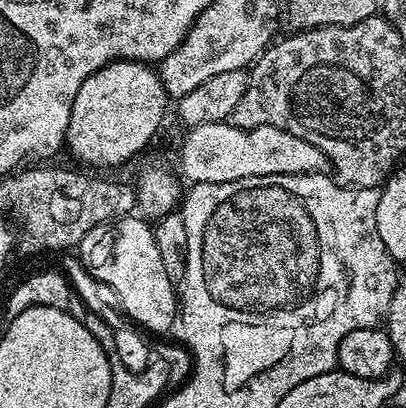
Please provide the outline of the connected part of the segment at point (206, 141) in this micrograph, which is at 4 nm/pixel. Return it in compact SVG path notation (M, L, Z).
M231 121L215 122L214 124L202 124L201 126L191 127L187 131L188 135L184 138L184 143L180 146L180 170L179 173L185 179L189 178L189 183L195 184L197 182L233 182L234 180L242 180L243 178L258 178L270 177L272 174L278 176L286 176L287 174L328 174L330 170L330 163L327 156L322 153L314 144L310 144L306 140L302 140L302 136L294 136L290 132L286 132L282 128L274 128L273 126L259 126L258 128L250 128L243 130L241 126L232 125Z

